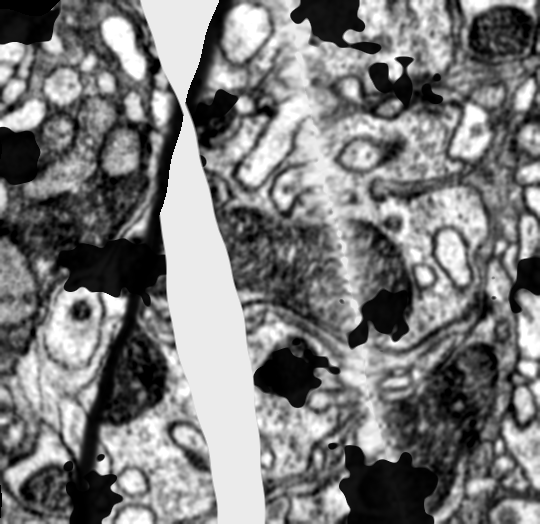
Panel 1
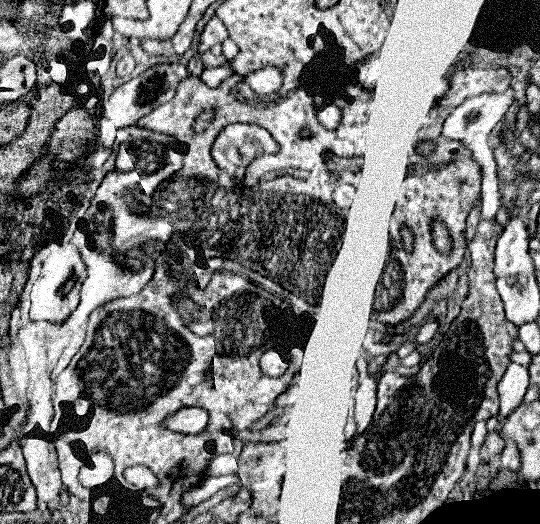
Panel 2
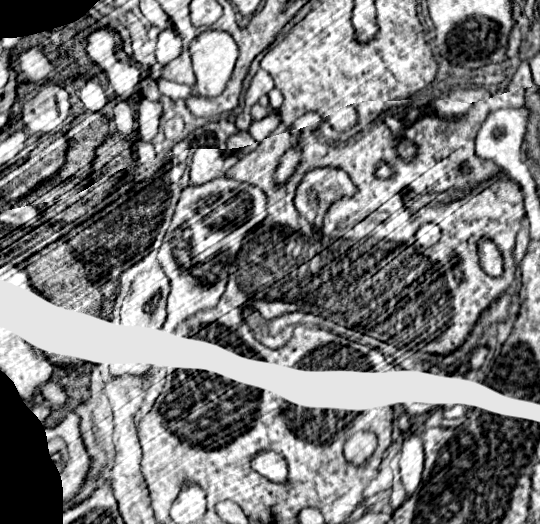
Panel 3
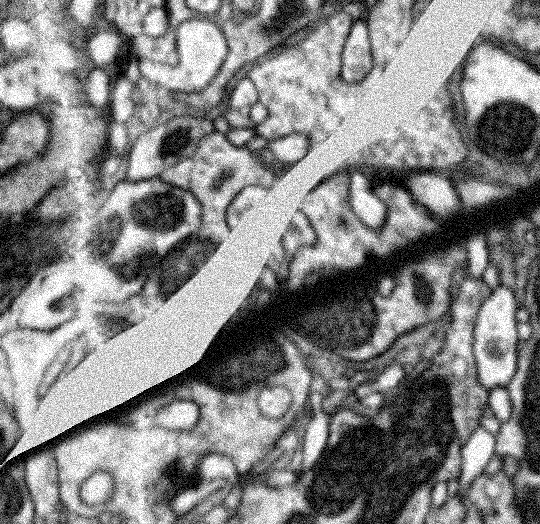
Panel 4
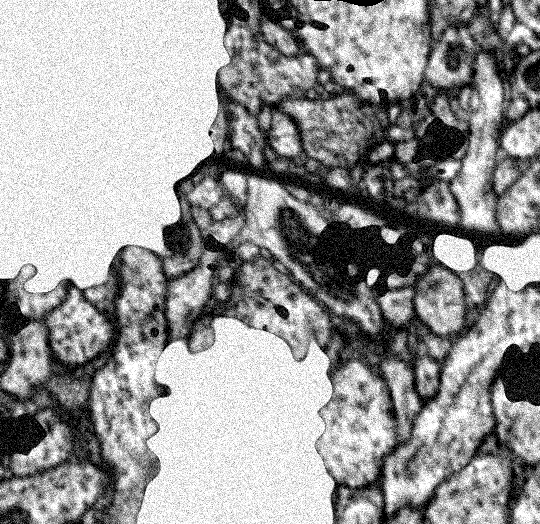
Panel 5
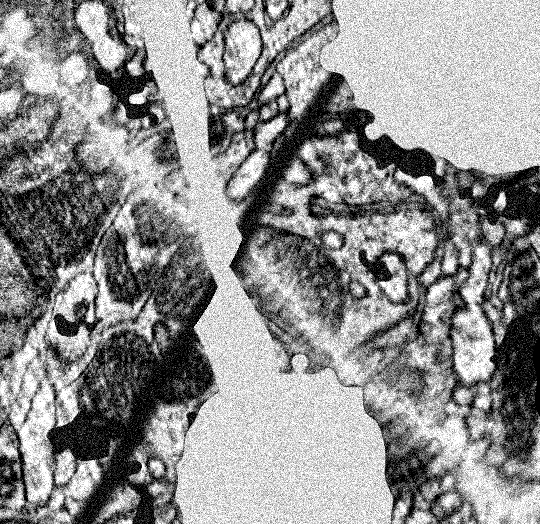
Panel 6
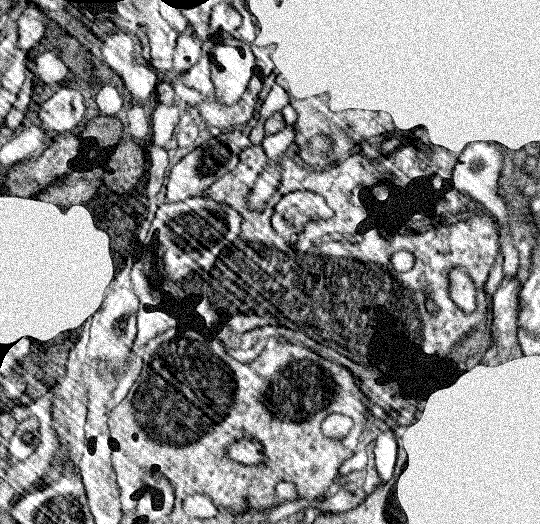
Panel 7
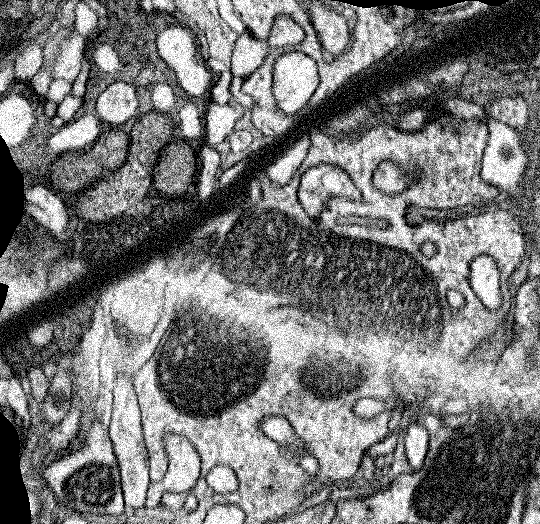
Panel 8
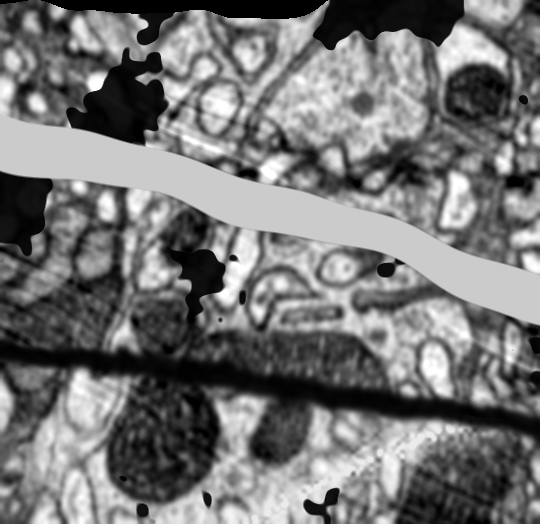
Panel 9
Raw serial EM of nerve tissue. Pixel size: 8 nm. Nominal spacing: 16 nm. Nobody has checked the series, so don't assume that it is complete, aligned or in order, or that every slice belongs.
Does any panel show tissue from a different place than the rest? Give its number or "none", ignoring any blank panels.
5

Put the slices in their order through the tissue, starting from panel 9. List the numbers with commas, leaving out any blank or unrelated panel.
9, 1, 8, 6, 7, 3, 2, 4

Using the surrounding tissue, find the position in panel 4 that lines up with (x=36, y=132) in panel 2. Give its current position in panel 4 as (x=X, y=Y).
(x=59, y=152)

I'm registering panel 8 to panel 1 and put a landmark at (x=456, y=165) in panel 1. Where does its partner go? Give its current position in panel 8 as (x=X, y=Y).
(x=491, y=190)

